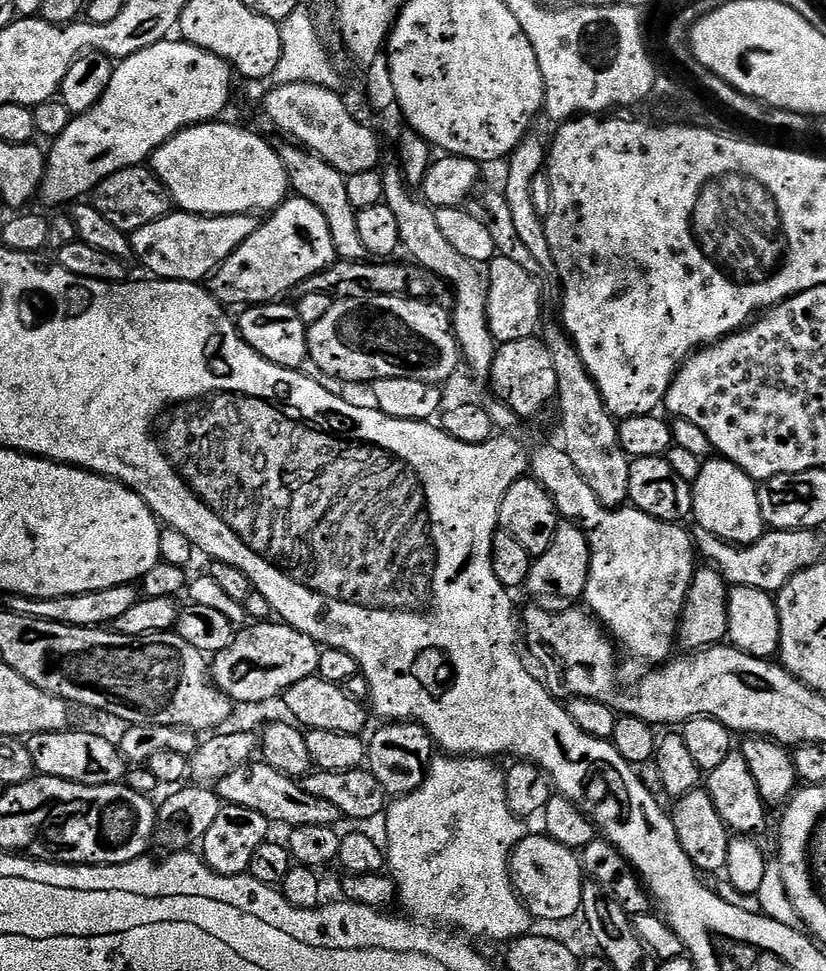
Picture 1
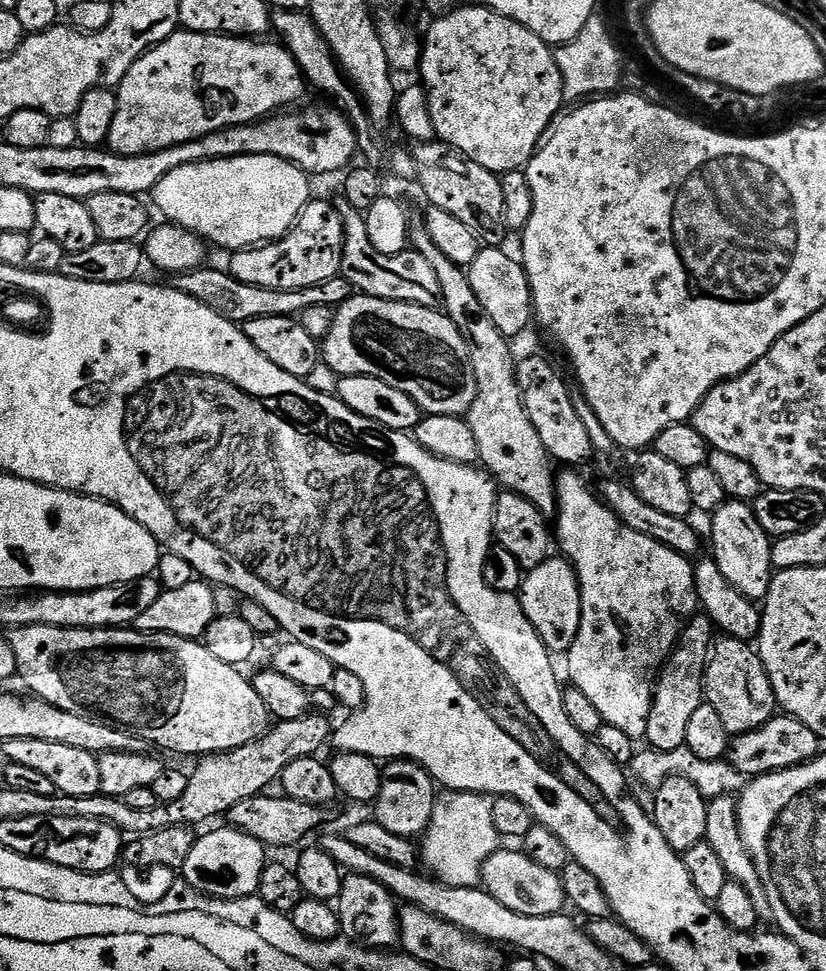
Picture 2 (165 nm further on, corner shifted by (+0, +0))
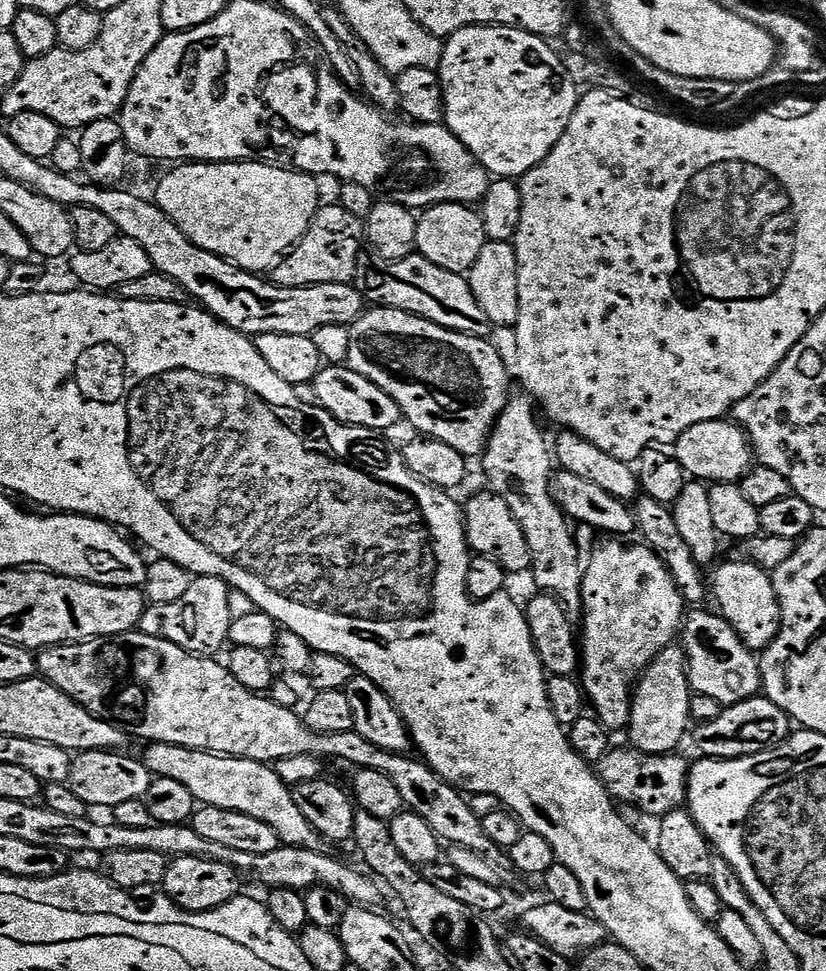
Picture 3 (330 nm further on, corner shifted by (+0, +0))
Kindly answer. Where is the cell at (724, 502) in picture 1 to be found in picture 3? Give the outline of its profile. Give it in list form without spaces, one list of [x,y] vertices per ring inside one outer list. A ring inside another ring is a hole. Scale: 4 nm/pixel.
[[[747,559],[724,564],[710,578],[710,596],[716,599],[719,615],[740,635],[740,641],[753,652],[763,653],[774,642],[780,629],[780,603],[772,585],[772,577]]]

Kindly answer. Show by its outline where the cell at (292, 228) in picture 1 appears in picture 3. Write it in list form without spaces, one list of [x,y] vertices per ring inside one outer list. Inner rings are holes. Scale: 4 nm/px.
[[[325,203],[317,208],[310,226],[296,247],[271,269],[272,283],[283,288],[309,288],[312,284],[351,284],[356,278],[356,263],[366,236],[365,225],[340,203]]]

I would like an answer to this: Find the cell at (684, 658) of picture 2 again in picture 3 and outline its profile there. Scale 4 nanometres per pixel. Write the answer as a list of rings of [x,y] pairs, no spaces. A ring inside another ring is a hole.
[[[673,642],[653,658],[636,682],[630,722],[626,729],[626,735],[632,739],[629,740],[631,747],[650,755],[675,753],[690,732],[690,702],[693,695],[692,685],[688,683],[688,659],[683,647]]]

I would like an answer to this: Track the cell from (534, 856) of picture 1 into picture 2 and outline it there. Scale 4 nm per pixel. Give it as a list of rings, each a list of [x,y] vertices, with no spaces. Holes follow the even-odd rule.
[[[507,846],[501,847],[484,863],[482,887],[490,893],[506,910],[514,910],[518,914],[534,914],[535,916],[549,916],[560,912],[566,904],[564,884],[560,881],[560,873],[546,866],[540,866],[534,858],[522,850],[516,852]]]

